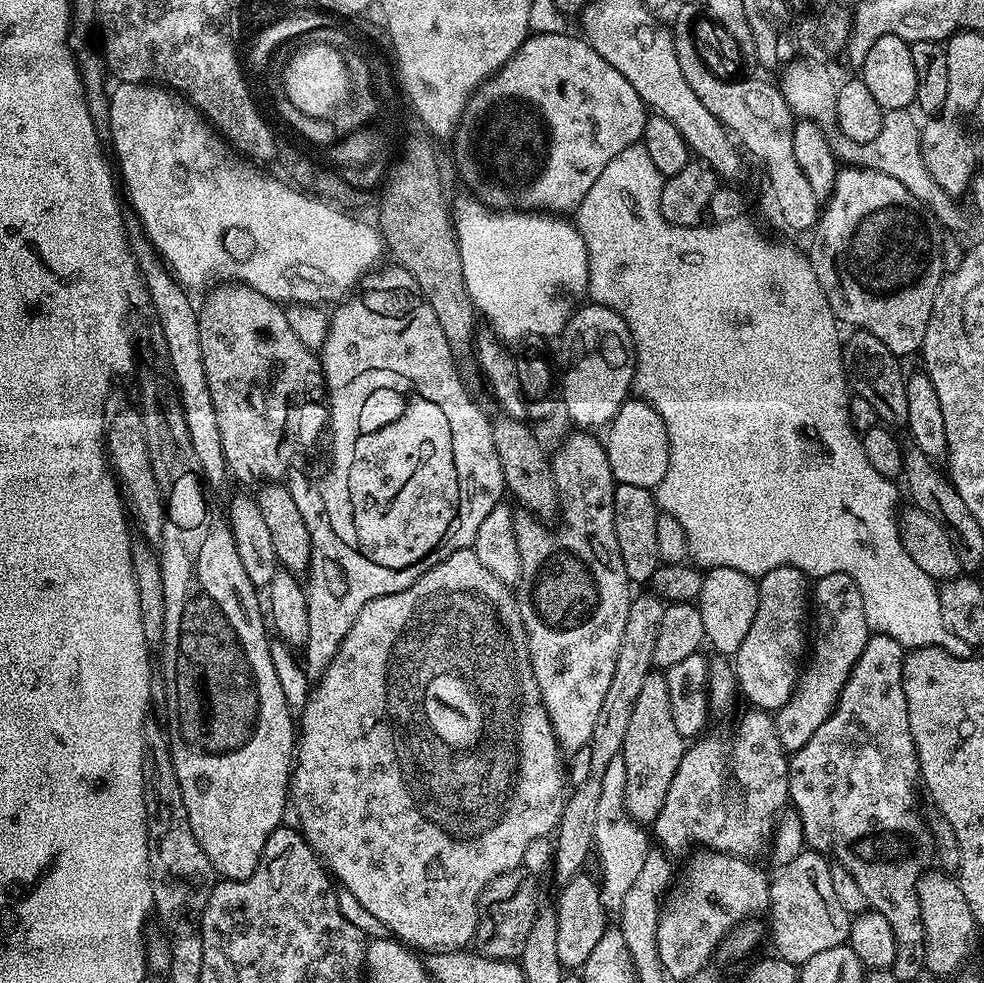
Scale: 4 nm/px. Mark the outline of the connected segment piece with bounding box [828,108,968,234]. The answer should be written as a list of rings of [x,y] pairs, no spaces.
[[[906,108],[898,110],[887,110],[882,118],[882,130],[878,130],[878,135],[865,144],[854,142],[850,138],[839,134],[832,134],[828,137],[828,145],[836,153],[836,159],[841,165],[855,166],[857,168],[869,168],[878,170],[878,174],[886,174],[889,178],[894,178],[897,182],[902,182],[930,214],[940,223],[941,229],[950,231],[952,234],[961,234],[968,228],[968,216],[964,213],[961,201],[950,195],[934,178],[930,178],[930,170],[926,170],[926,162],[922,158],[922,142],[920,141],[921,125],[916,124],[912,117],[913,113]]]

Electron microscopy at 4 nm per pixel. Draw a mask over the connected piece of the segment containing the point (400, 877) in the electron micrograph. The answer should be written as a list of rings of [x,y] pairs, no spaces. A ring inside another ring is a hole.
[[[463,548],[450,554],[450,558],[438,562],[438,566],[426,570],[426,574],[422,574],[422,578],[415,580],[406,590],[402,590],[398,594],[386,594],[382,598],[374,598],[374,602],[366,602],[366,606],[362,606],[358,618],[355,619],[349,633],[346,634],[345,640],[338,646],[338,652],[333,661],[326,666],[325,672],[315,681],[306,702],[305,712],[298,719],[298,743],[294,748],[294,767],[290,772],[290,808],[291,811],[296,811],[296,816],[300,819],[298,828],[304,841],[315,850],[316,856],[334,877],[335,883],[340,888],[350,890],[350,894],[354,894],[354,898],[358,898],[358,902],[362,902],[362,906],[366,906],[366,910],[370,910],[370,914],[374,914],[374,918],[378,918],[378,922],[382,922],[393,937],[399,938],[407,947],[419,950],[424,954],[455,952],[467,949],[476,939],[476,924],[479,922],[479,898],[487,890],[488,884],[500,875],[519,869],[524,863],[526,846],[530,846],[530,842],[534,842],[534,838],[551,837],[555,833],[556,824],[560,821],[566,799],[566,787],[564,788],[566,768],[562,760],[560,764],[560,759],[562,759],[560,745],[556,743],[552,723],[546,714],[542,694],[538,690],[538,678],[534,678],[534,666],[530,662],[526,626],[522,622],[522,614],[518,614],[513,589],[509,585],[503,584],[498,578],[494,578],[494,574],[490,574],[490,570],[486,570],[486,566],[482,566],[482,562],[478,562],[476,552],[471,548]]]

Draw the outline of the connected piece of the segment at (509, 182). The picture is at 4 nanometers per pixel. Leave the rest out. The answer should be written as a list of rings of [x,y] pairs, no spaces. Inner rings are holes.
[[[563,31],[529,35],[499,72],[473,92],[460,117],[454,133],[456,164],[461,178],[473,188],[469,189],[489,209],[575,213],[610,158],[622,154],[626,146],[641,143],[646,119],[643,98],[587,40],[564,35]]]

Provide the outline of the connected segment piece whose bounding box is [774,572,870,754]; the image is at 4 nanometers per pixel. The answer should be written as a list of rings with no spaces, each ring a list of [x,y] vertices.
[[[835,572],[819,577],[814,584],[814,628],[816,637],[810,640],[810,655],[803,665],[800,683],[796,685],[796,693],[774,713],[776,733],[782,742],[784,751],[796,752],[810,737],[814,730],[826,722],[836,710],[836,703],[850,678],[850,670],[854,670],[854,662],[862,654],[862,646],[866,646],[870,629],[866,622],[866,610],[862,610],[862,594],[858,586],[854,586],[854,578],[845,572]]]

